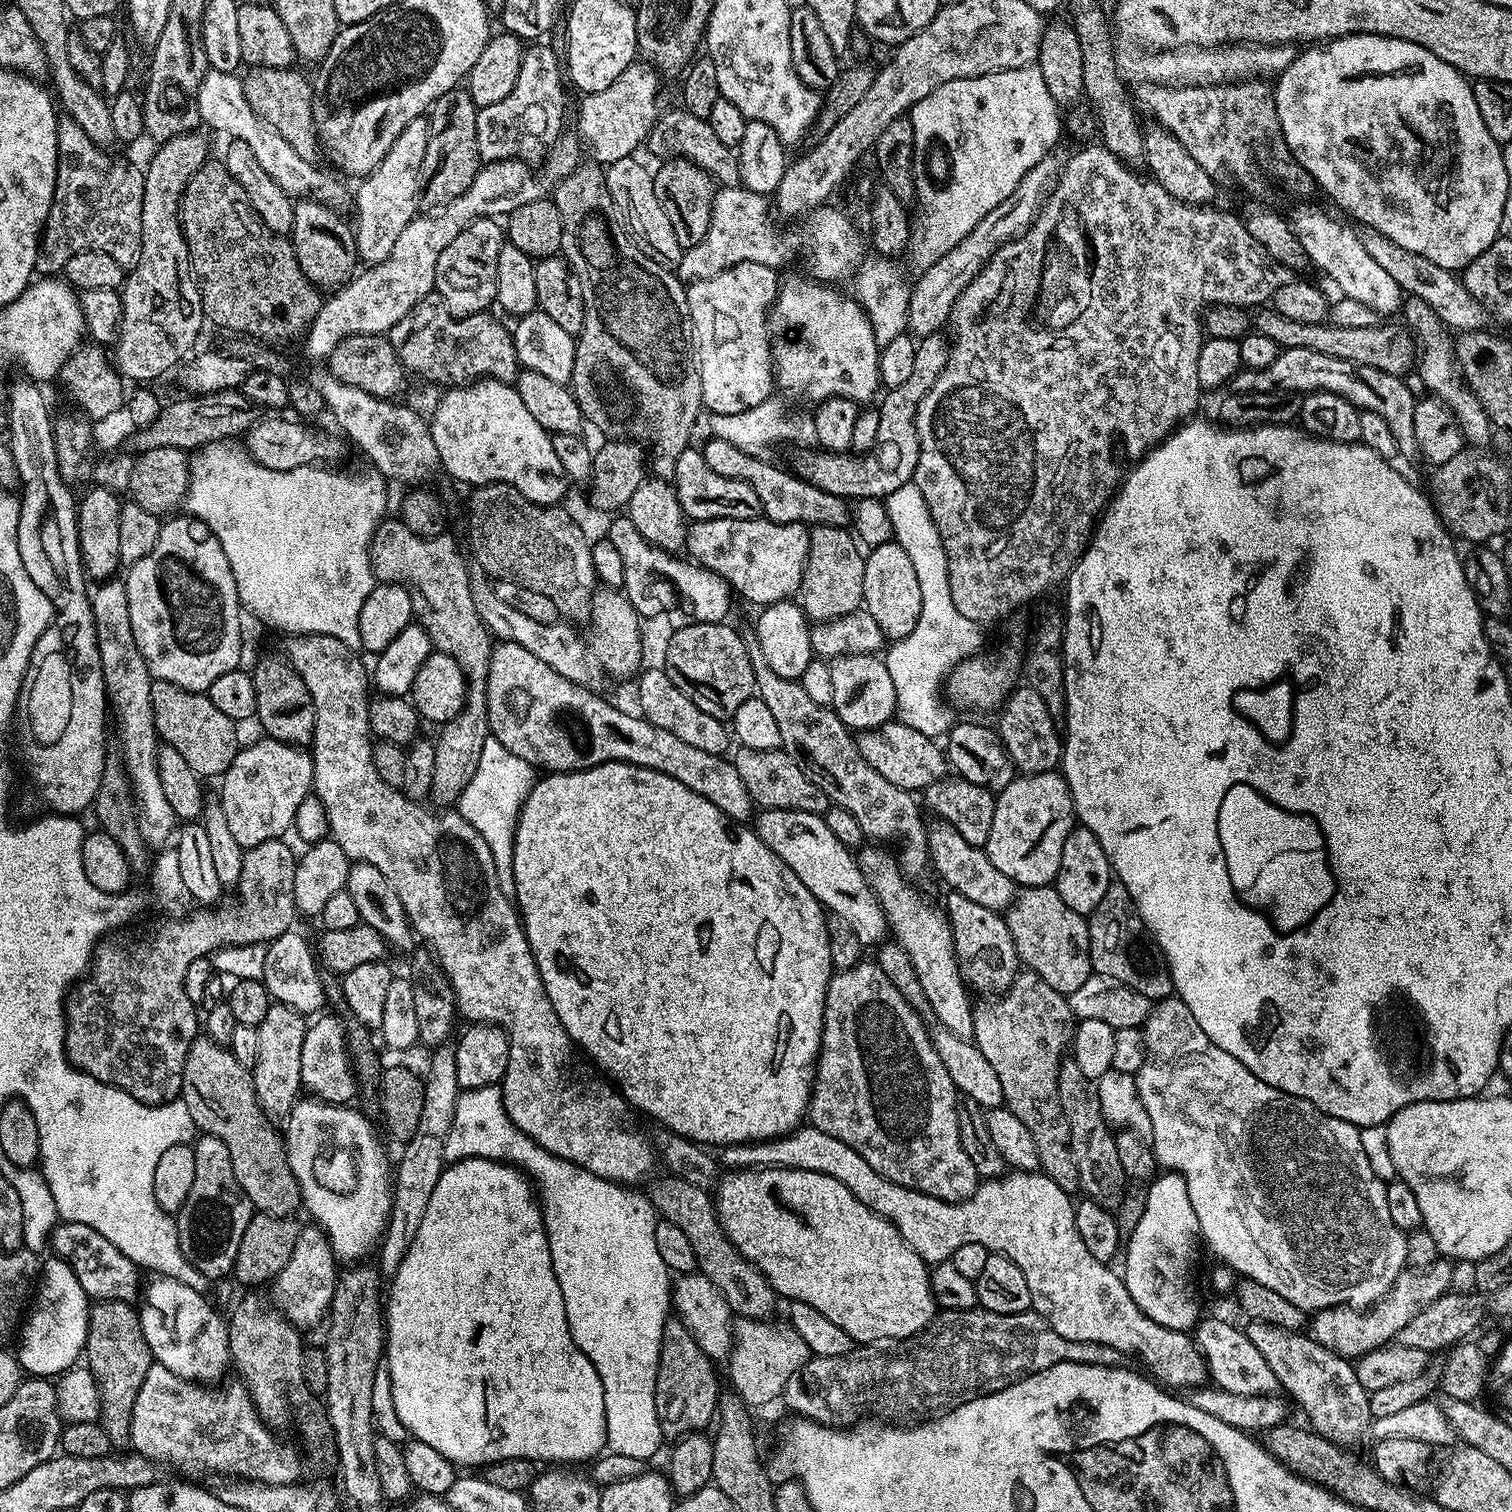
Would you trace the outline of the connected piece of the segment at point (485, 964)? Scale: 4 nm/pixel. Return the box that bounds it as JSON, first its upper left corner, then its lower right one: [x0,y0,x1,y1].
[287,634,654,1185]

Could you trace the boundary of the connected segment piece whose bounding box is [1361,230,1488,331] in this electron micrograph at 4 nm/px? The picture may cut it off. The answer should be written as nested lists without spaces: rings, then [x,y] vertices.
[[[1370,230],[1366,234],[1361,237],[1361,240],[1366,246],[1367,253],[1374,258],[1374,262],[1398,283],[1405,295],[1418,297],[1431,306],[1449,329],[1479,331],[1487,327],[1487,309],[1470,295],[1463,281],[1451,269],[1440,267],[1437,263],[1430,262],[1429,259],[1422,258],[1412,251],[1403,250],[1380,232]]]

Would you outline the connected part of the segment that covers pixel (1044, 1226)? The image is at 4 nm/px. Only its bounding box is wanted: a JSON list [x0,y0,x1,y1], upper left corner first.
[722,1126,1209,1390]

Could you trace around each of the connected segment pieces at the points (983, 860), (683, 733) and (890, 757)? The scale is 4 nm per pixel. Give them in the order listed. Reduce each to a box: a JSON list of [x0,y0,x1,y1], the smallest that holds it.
[[928,823,1017,913],[635,667,730,756],[856,722,949,793]]

